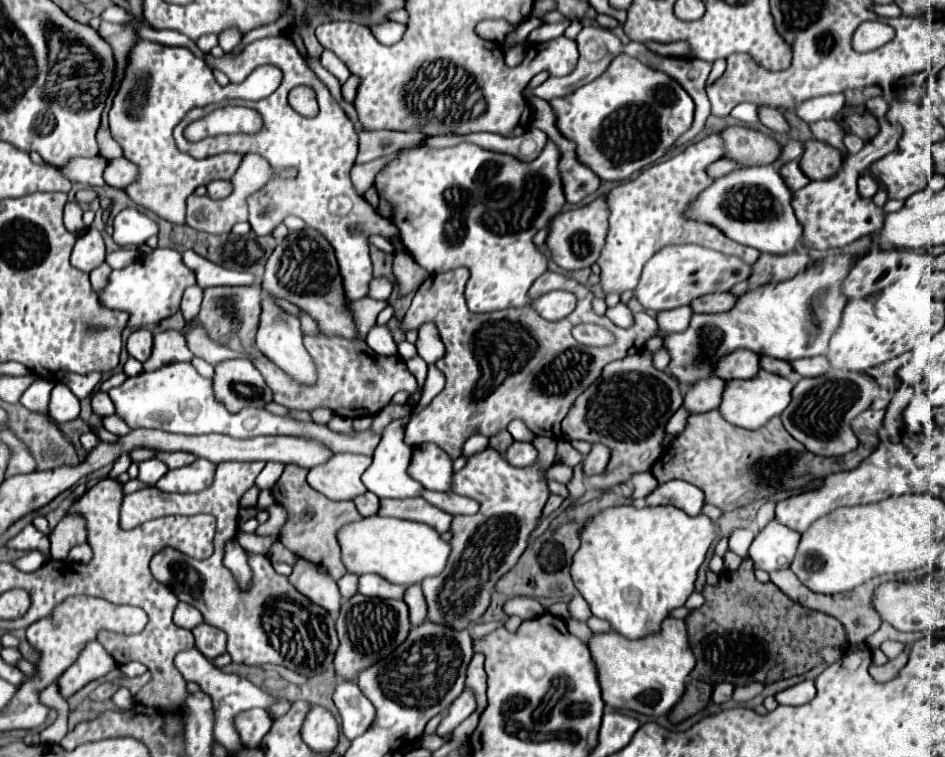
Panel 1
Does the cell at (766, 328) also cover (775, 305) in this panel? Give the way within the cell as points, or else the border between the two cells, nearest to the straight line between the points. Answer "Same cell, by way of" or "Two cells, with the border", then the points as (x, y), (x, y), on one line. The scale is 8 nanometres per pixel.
Same cell, by way of (763, 314)

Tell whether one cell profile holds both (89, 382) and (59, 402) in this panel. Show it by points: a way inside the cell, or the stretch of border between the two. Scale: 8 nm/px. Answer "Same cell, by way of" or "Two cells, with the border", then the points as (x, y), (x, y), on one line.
Two cells, with the border (64, 381), (65, 385), (67, 385), (67, 387), (70, 390), (72, 390), (72, 392), (79, 398), (79, 401), (81, 401)

